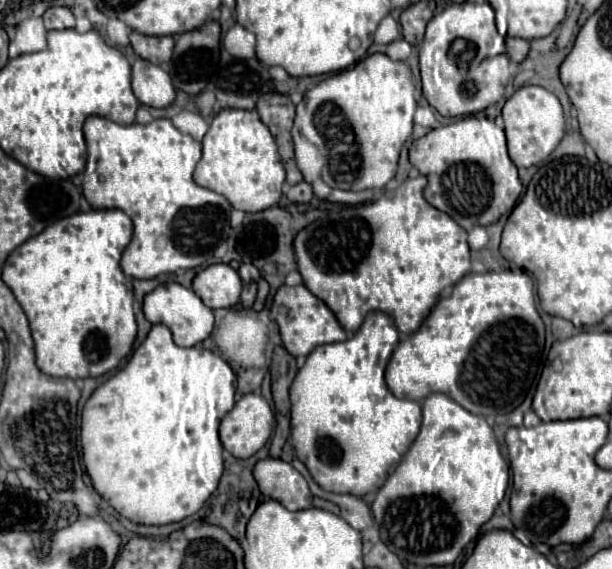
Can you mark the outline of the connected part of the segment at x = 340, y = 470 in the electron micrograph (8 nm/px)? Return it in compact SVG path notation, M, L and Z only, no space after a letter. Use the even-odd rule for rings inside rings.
M371 311L361 329L347 341L343 343L329 343L329 345L319 345L317 349L313 349L313 353L307 355L307 361L305 365L299 369L297 377L293 379L293 385L291 385L291 441L293 441L293 447L295 447L295 453L297 457L307 465L309 473L313 475L313 479L327 491L333 491L333 493L349 493L349 495L355 495L355 497L363 497L375 489L379 489L385 479L389 477L389 473L393 471L393 467L403 459L403 455L407 453L407 449L411 447L411 443L415 441L417 433L419 433L419 427L421 427L421 405L417 401L411 401L411 399L399 399L395 397L389 389L387 389L387 383L385 383L385 367L387 367L387 361L393 353L393 349L397 347L399 343L399 333L397 333L397 327L395 327L395 321L387 315L387 313L381 313L381 311Z

